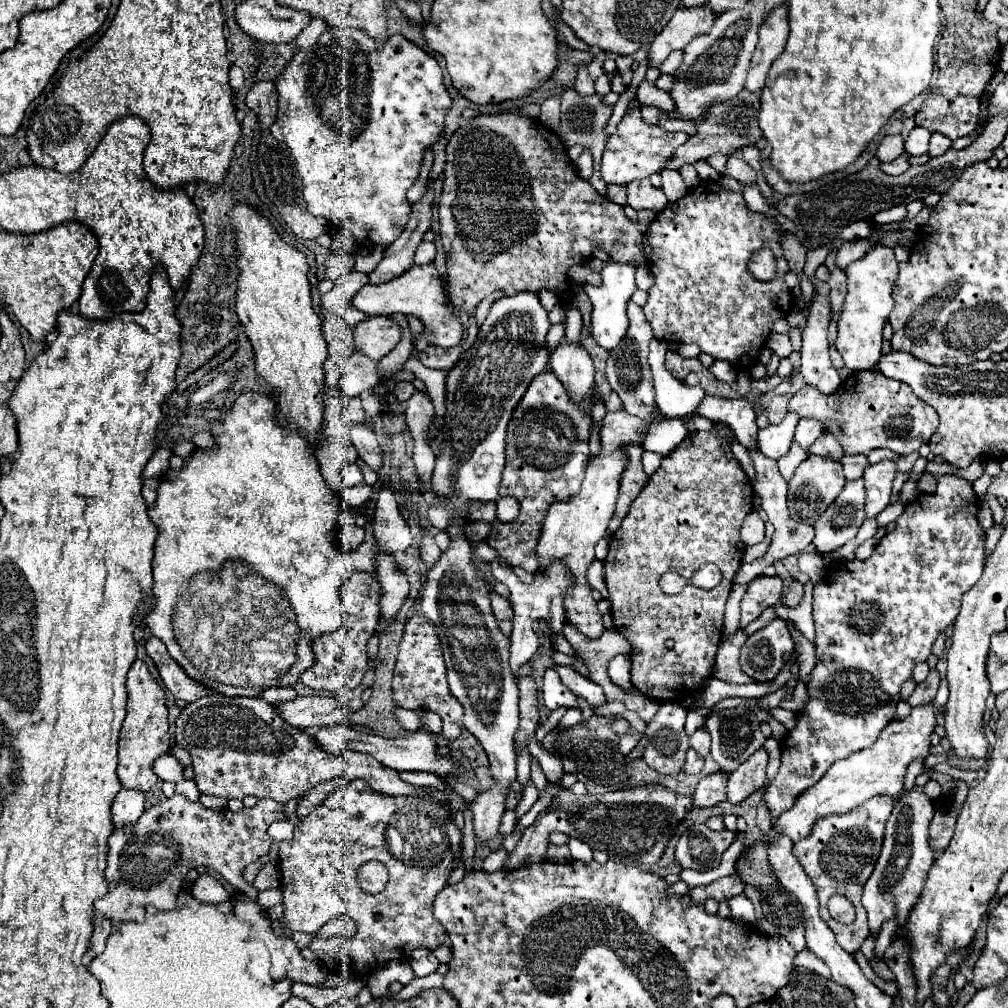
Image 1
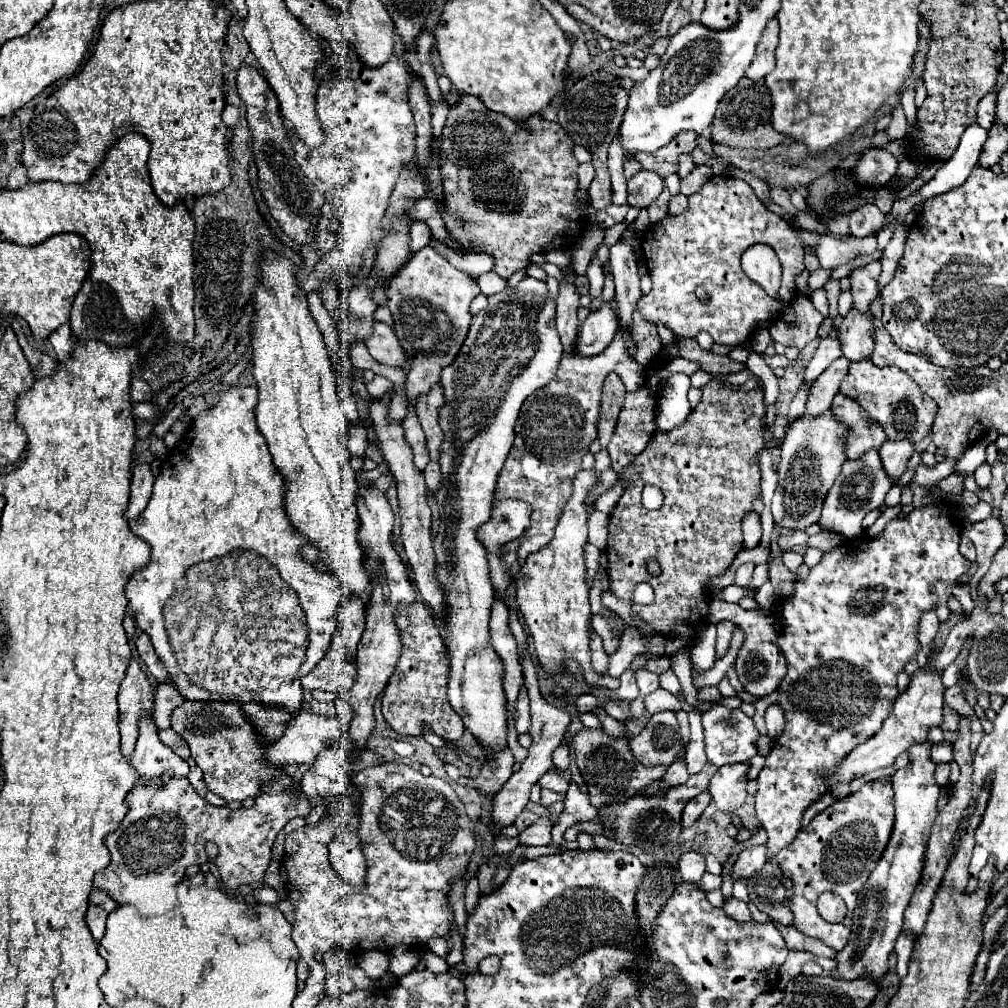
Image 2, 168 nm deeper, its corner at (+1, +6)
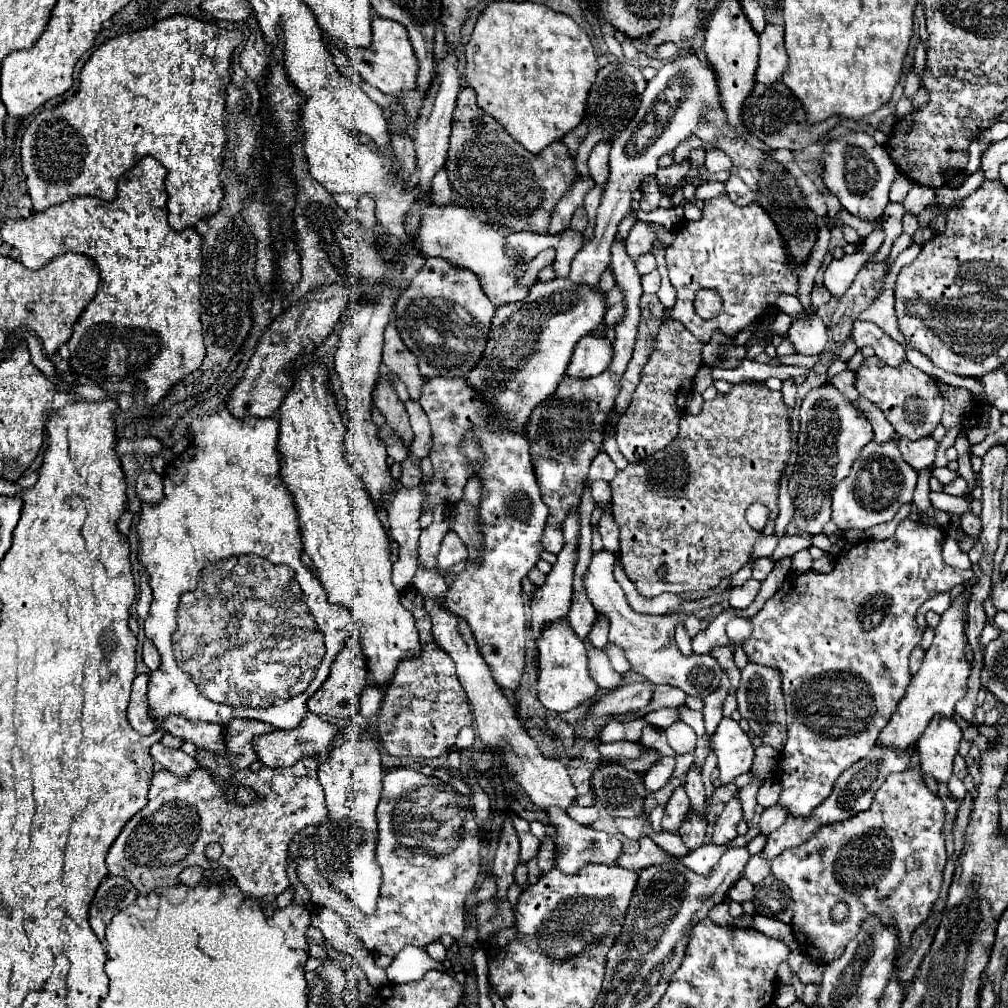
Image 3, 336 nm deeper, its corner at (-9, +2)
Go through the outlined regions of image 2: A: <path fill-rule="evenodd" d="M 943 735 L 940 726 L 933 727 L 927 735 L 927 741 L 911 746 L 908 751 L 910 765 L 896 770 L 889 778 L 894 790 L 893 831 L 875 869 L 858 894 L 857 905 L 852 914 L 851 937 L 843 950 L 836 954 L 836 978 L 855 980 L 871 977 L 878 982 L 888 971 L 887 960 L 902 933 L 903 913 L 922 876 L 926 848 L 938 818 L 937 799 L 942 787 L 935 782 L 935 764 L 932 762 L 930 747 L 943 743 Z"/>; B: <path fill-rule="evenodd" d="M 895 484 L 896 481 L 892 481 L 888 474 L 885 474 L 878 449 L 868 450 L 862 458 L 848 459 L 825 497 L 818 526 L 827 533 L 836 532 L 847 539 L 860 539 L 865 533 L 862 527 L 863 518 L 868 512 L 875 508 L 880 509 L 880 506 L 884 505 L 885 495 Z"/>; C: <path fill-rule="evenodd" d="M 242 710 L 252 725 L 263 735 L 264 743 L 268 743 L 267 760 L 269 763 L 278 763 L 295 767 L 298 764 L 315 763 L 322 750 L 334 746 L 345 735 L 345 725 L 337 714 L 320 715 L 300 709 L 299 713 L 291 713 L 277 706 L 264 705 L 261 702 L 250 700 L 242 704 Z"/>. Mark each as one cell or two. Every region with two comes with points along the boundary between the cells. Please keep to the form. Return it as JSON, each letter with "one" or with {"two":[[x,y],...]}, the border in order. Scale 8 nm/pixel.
{"A":"one","B":"one","C":{"two":[[296,713],[285,725],[283,733],[270,745]]}}

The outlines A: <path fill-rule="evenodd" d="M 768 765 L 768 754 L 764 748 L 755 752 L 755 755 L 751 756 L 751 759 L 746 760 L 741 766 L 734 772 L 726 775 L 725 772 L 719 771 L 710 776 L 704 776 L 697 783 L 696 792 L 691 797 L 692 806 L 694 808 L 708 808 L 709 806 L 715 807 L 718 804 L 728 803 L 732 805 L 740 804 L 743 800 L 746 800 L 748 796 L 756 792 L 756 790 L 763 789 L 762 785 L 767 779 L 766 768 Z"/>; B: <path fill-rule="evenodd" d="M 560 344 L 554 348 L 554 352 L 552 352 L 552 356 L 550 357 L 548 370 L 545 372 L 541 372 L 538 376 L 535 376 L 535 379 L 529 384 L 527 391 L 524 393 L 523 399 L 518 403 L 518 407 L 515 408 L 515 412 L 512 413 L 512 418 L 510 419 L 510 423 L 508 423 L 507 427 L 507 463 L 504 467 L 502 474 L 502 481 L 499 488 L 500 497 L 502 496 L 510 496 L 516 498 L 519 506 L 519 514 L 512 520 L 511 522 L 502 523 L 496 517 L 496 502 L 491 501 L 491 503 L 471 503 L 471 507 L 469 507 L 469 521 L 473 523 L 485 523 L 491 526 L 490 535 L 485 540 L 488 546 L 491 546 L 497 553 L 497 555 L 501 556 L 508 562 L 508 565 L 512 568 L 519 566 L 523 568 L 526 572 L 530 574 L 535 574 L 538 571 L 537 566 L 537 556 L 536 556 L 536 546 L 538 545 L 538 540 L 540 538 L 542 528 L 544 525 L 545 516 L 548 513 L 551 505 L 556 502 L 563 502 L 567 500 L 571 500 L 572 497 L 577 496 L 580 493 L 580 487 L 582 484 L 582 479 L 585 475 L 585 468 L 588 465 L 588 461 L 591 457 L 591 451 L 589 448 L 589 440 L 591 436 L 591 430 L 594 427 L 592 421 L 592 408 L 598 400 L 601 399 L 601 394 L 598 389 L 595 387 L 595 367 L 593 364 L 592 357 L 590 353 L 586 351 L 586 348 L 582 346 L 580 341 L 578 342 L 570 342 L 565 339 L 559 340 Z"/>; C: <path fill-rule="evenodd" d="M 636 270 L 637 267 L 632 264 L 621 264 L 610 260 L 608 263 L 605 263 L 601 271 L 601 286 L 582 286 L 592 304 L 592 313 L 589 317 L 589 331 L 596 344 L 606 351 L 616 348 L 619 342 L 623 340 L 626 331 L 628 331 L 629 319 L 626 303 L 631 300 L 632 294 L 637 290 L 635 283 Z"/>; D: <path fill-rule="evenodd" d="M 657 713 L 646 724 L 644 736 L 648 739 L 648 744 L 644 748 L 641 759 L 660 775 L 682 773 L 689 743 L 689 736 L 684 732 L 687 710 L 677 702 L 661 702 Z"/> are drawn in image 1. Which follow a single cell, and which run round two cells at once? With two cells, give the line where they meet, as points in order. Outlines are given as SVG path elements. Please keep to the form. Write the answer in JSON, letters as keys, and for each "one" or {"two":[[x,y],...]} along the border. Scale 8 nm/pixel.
{"A":{"two":[[727,775],[724,785],[724,794],[727,800]]},"B":{"two":[[548,370],[553,372],[565,390],[579,402],[586,399],[595,387]]},"C":"one","D":"one"}

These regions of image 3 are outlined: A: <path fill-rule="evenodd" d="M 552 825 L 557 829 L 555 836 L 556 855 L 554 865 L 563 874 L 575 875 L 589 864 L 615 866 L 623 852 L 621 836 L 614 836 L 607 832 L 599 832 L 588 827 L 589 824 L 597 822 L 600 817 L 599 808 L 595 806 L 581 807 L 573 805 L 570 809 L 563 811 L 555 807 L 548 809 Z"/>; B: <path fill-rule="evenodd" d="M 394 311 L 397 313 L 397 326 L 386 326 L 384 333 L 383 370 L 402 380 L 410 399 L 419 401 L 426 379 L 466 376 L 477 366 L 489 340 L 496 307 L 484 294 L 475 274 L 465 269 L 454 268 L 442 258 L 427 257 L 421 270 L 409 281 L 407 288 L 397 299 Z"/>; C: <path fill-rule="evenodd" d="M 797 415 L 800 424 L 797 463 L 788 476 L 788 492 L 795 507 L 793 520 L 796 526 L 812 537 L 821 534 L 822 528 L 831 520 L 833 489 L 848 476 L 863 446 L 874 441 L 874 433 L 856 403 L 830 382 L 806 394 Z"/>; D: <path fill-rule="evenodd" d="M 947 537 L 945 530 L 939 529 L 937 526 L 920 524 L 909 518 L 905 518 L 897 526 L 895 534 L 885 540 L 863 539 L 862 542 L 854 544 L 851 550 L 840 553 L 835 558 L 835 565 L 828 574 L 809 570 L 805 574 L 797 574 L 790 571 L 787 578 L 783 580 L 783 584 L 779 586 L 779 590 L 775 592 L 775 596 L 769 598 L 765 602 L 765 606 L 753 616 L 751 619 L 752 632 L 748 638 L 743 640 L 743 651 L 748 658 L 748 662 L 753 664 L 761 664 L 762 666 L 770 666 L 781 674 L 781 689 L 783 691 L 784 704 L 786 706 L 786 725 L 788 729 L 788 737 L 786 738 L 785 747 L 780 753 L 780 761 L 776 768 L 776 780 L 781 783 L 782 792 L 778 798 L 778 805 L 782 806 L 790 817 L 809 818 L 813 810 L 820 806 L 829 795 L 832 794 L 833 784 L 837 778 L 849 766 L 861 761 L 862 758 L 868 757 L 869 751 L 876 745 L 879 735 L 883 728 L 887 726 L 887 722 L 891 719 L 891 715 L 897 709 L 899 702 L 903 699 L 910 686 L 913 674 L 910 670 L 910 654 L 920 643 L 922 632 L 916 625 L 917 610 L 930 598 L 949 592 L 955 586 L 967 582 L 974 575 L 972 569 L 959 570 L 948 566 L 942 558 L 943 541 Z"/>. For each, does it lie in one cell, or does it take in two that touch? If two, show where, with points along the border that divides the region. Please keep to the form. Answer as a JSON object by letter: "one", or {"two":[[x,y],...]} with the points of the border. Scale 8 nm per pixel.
{"A":{"two":[[566,810],[574,819],[587,826]]},"B":{"two":[[396,326],[401,341],[417,359],[418,370],[425,379]]},"C":"one","D":"one"}

